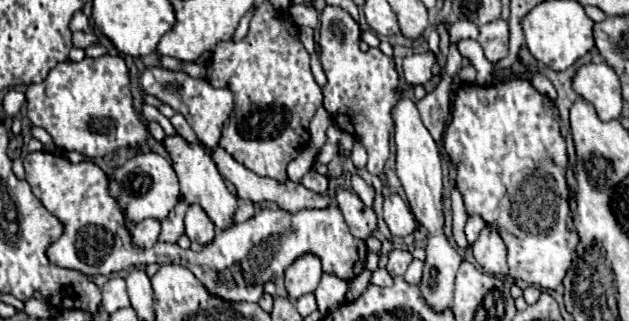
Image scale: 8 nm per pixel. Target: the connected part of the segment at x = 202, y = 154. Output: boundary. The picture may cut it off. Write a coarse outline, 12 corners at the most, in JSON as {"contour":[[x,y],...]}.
{"contour":[[166,135],[186,203],[200,205],[216,229],[238,207],[202,145]]}

